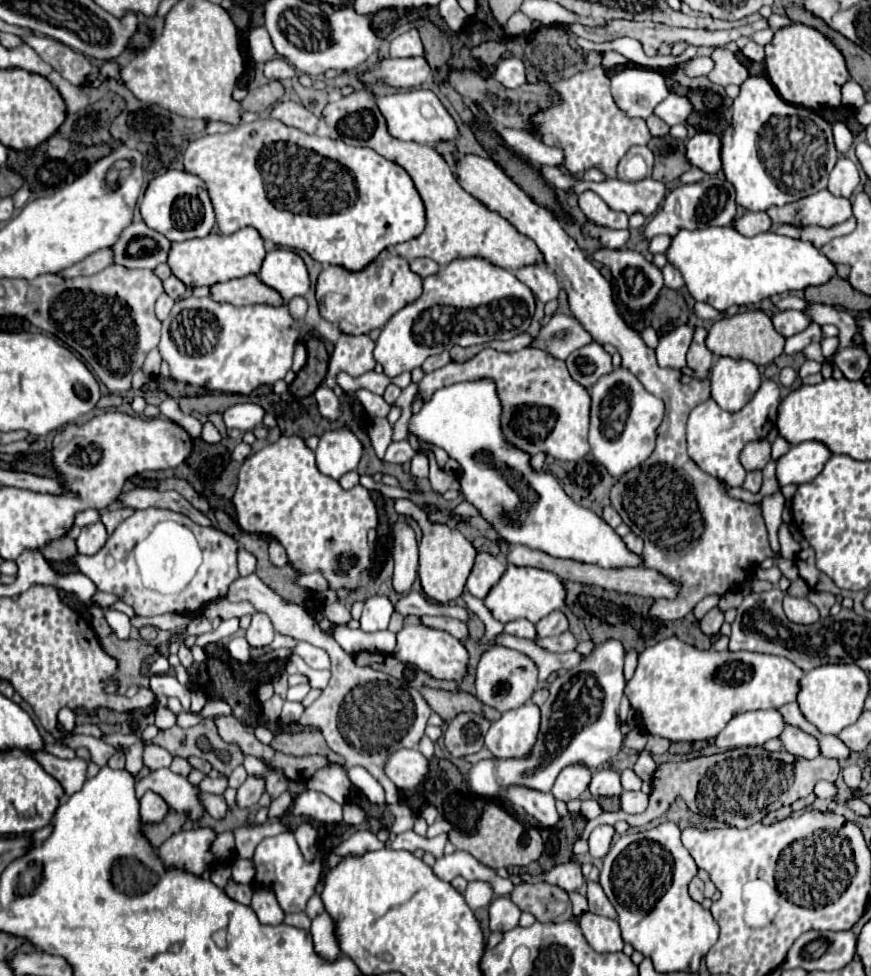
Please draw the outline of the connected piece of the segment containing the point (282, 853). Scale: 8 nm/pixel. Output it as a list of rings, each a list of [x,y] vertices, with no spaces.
[[[279,834],[279,836],[271,836],[261,840],[261,844],[257,846],[255,854],[253,854],[253,862],[257,866],[257,874],[253,880],[255,888],[273,888],[279,906],[283,908],[285,914],[289,912],[303,912],[307,900],[315,894],[315,882],[319,880],[319,874],[323,870],[323,862],[321,858],[317,858],[315,862],[305,862],[297,840],[293,834]]]

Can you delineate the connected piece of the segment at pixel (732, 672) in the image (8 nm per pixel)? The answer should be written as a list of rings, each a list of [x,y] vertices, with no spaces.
[[[671,636],[655,646],[649,646],[639,654],[639,664],[635,668],[633,678],[625,684],[625,696],[631,702],[631,708],[639,712],[641,726],[645,732],[667,738],[669,742],[699,742],[717,738],[717,734],[727,726],[727,722],[741,712],[749,710],[769,710],[785,706],[787,702],[795,702],[799,694],[799,682],[803,678],[803,670],[795,666],[791,660],[773,654],[759,652],[717,652],[697,650],[687,646],[687,642]]]

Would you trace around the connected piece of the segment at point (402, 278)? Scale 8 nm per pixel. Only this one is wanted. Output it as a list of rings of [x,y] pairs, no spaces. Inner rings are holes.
[[[383,250],[375,262],[361,272],[347,272],[339,266],[325,266],[317,278],[315,298],[319,312],[327,322],[337,322],[343,334],[359,336],[369,334],[375,328],[383,328],[385,322],[399,312],[405,304],[411,304],[421,294],[421,278],[409,270],[409,262]]]

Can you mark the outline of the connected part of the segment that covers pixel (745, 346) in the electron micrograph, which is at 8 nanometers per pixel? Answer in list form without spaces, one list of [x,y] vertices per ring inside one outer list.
[[[749,310],[749,312],[741,312],[731,318],[721,318],[713,322],[707,336],[707,346],[715,356],[745,358],[757,366],[769,366],[777,356],[783,354],[785,338],[775,330],[775,326],[771,326],[771,318],[765,312]]]

